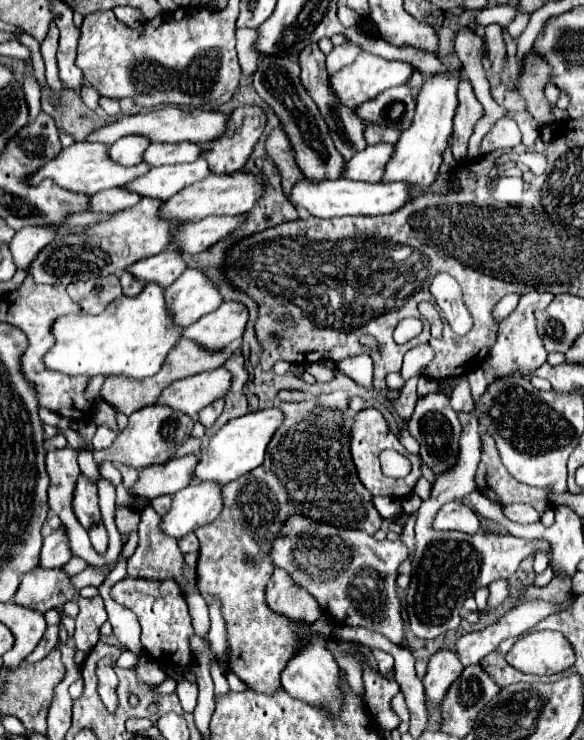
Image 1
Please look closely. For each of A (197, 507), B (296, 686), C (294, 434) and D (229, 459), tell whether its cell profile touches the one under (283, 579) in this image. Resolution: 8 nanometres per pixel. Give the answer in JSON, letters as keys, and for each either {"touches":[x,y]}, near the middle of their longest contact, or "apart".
{"A":"apart","B":{"touches":[315,621]},"C":{"touches":[269,607]},"D":"apart"}

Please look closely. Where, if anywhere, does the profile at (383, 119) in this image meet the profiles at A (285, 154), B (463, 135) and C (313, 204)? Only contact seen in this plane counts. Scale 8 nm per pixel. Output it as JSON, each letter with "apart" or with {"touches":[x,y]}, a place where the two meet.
{"A":"apart","B":"apart","C":"apart"}

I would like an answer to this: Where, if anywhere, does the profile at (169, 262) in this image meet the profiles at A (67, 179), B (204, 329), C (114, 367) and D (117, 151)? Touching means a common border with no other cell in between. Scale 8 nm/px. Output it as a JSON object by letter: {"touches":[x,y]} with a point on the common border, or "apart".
{"A":"apart","B":"apart","C":{"touches":[155,284]},"D":"apart"}

